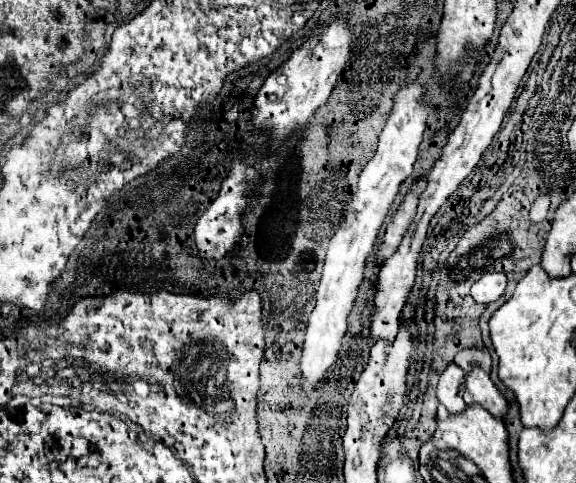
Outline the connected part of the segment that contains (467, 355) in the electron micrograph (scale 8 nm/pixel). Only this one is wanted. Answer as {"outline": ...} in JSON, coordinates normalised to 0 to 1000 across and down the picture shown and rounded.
{"outline":[[[806,723],[806,727],[792,731],[788,752],[799,756],[809,772],[813,772],[823,756],[833,756],[840,768],[851,768],[854,739],[851,739],[851,731],[847,731],[844,723]]]}

